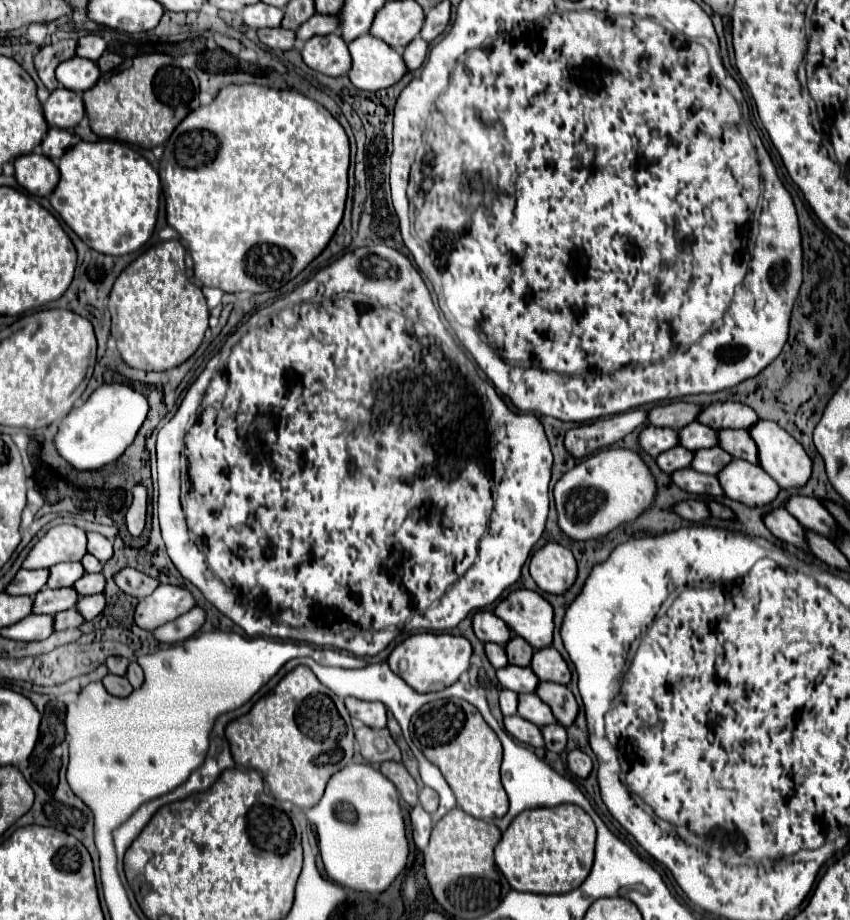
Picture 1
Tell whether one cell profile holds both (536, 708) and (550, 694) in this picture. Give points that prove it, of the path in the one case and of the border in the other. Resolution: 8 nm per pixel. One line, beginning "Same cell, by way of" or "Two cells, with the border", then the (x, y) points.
Two cells, with the border (536, 692), (538, 697), (554, 712), (559, 724)

